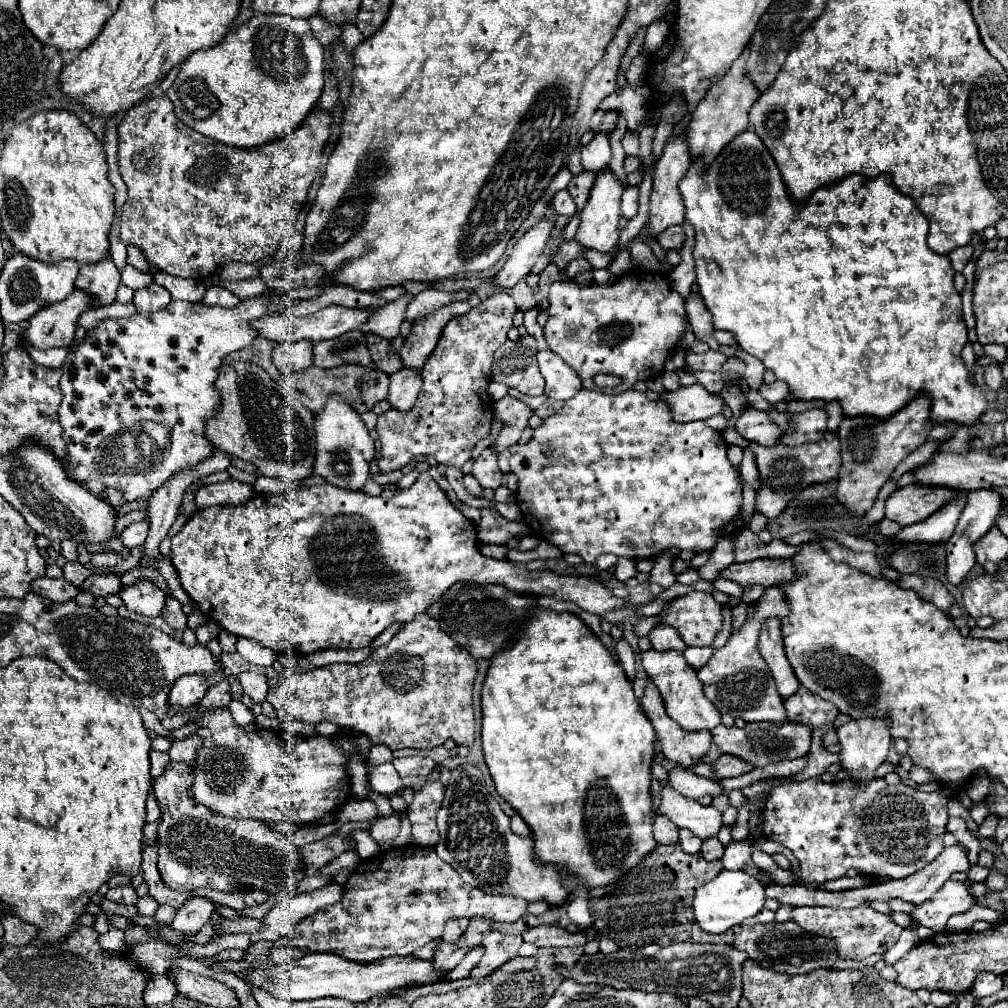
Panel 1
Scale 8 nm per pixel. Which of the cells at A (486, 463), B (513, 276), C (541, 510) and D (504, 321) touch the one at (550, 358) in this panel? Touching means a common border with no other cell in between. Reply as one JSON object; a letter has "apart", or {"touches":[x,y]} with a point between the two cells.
{"A":"apart","B":"apart","C":{"touches":[573,395]},"D":"apart"}

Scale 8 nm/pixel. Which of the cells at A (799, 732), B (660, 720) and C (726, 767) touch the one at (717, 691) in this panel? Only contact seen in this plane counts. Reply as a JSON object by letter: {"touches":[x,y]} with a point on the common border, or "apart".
{"A":{"touches":[768,721]},"B":"apart","C":"apart"}

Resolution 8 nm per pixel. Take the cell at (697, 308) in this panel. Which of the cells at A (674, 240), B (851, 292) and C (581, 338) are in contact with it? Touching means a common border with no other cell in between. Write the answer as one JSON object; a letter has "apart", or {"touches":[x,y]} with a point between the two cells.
{"A":"apart","B":{"touches":[707,309]},"C":{"touches":[686,313]}}

